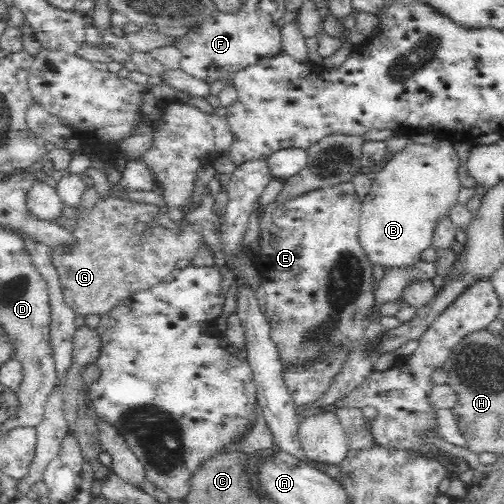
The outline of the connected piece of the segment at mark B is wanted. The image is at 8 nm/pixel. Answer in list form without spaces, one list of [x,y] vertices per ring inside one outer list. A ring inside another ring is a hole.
[[[439,140],[432,144],[419,144],[413,141],[400,152],[389,154],[388,162],[376,172],[370,192],[361,202],[359,216],[359,244],[366,252],[372,265],[386,269],[408,267],[421,260],[421,253],[432,247],[434,224],[440,216],[448,215],[448,208],[457,202],[461,183],[457,170],[460,166],[456,150],[449,140]]]

